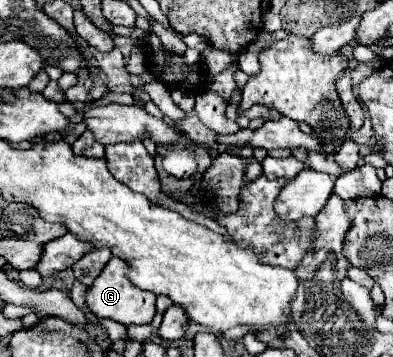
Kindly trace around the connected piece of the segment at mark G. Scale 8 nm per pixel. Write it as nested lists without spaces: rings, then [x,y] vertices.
[[[112,257],[108,261],[108,265],[104,267],[104,271],[100,273],[100,277],[88,287],[84,299],[86,299],[86,307],[90,313],[94,313],[98,319],[112,319],[118,321],[122,325],[146,325],[154,319],[156,309],[154,309],[154,301],[156,295],[138,289],[136,285],[130,283],[130,279],[126,277],[128,265],[116,257]]]

